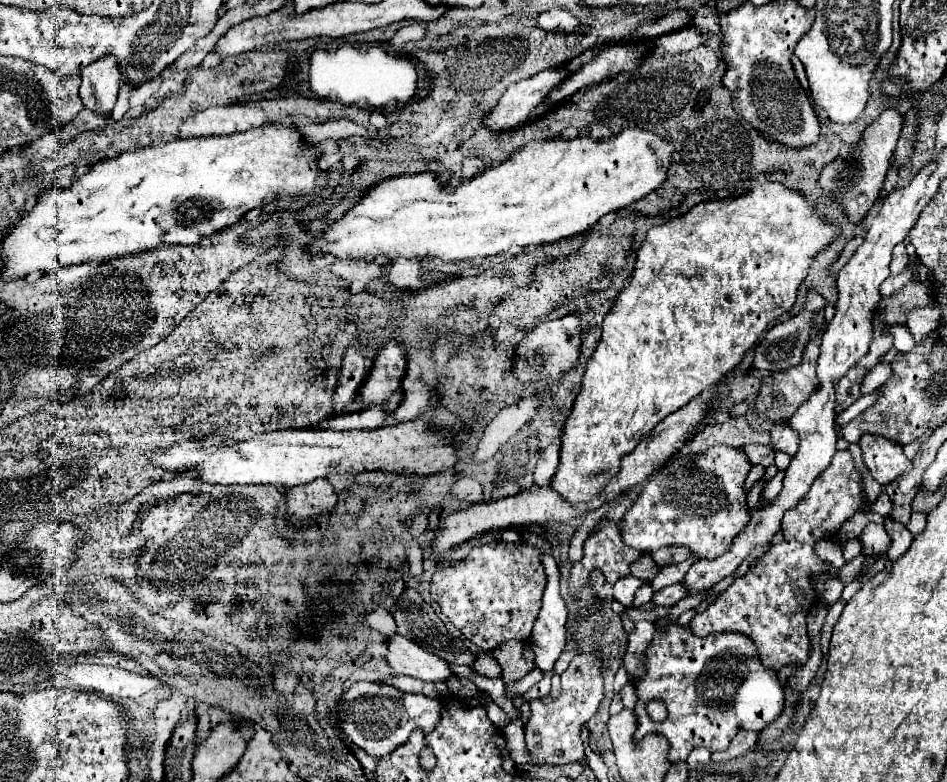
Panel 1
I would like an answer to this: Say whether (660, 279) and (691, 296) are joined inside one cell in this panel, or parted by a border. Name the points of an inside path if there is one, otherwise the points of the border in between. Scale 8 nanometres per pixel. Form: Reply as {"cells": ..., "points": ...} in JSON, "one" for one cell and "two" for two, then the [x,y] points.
{"cells":"one","points":[[662,292]]}

